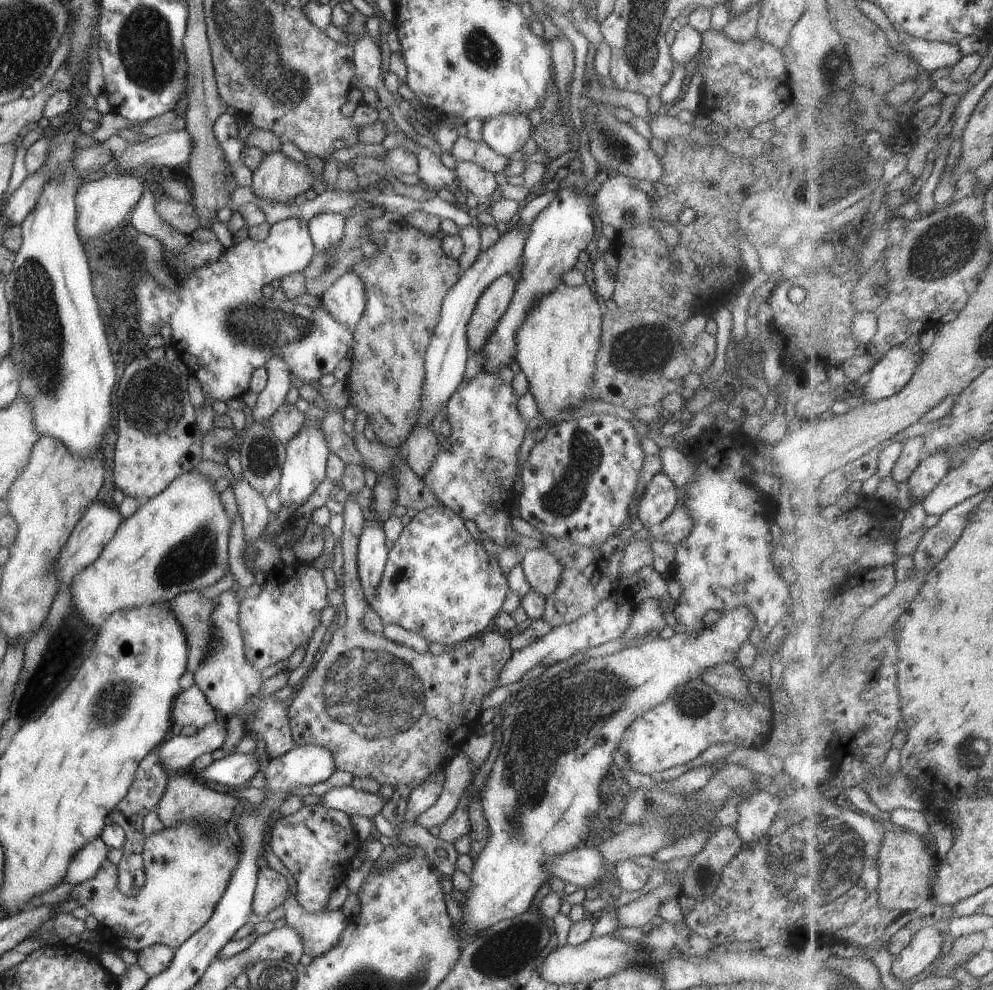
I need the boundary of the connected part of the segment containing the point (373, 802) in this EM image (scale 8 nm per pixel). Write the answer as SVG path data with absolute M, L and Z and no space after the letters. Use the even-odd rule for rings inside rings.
M350 785L342 788L331 788L326 794L321 794L319 800L325 809L343 812L346 816L361 816L374 820L382 806L389 798L385 790L375 794L355 790Z

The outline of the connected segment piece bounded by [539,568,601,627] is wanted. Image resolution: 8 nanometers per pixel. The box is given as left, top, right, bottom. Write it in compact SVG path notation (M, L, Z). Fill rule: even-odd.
M562 568L557 588L545 596L543 614L539 620L556 627L593 610L601 602L593 587L581 571Z

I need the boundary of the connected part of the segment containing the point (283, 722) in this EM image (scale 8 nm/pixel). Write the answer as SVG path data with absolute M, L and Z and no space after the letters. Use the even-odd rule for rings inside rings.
M231 590L221 592L212 599L211 610L211 648L205 656L205 660L197 666L193 673L194 685L201 690L207 703L215 712L221 712L223 719L237 717L242 721L243 736L252 739L255 743L262 740L265 744L267 759L277 758L289 752L295 745L291 737L287 706L284 700L273 700L273 694L264 697L259 688L263 682L261 671L255 670L251 664L247 664L244 656L242 637L238 628L238 603L235 593Z

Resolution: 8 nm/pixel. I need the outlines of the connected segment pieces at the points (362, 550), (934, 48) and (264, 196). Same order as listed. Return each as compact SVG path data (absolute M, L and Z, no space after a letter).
M365 519L357 542L356 566L365 601L375 594L387 559L382 524L383 522Z
M898 34L898 36L901 43L907 45L907 52L929 73L940 68L942 70L953 68L964 57L957 44L929 42L907 34Z
M278 151L264 153L263 161L252 172L250 188L258 200L289 205L296 195L311 188L313 180L304 163L293 162Z

